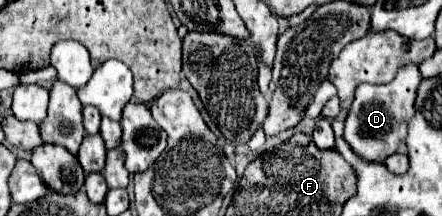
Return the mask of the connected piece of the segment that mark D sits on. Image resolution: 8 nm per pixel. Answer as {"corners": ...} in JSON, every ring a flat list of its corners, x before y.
{"corners":[[405,65,387,85,373,87,363,83,357,87,355,101,347,113,343,131,343,139,357,157,369,163,385,163,385,159,397,151,399,143,403,143,407,137,407,123,411,115,415,115,415,91,419,89,419,83,421,73,417,65]]}

